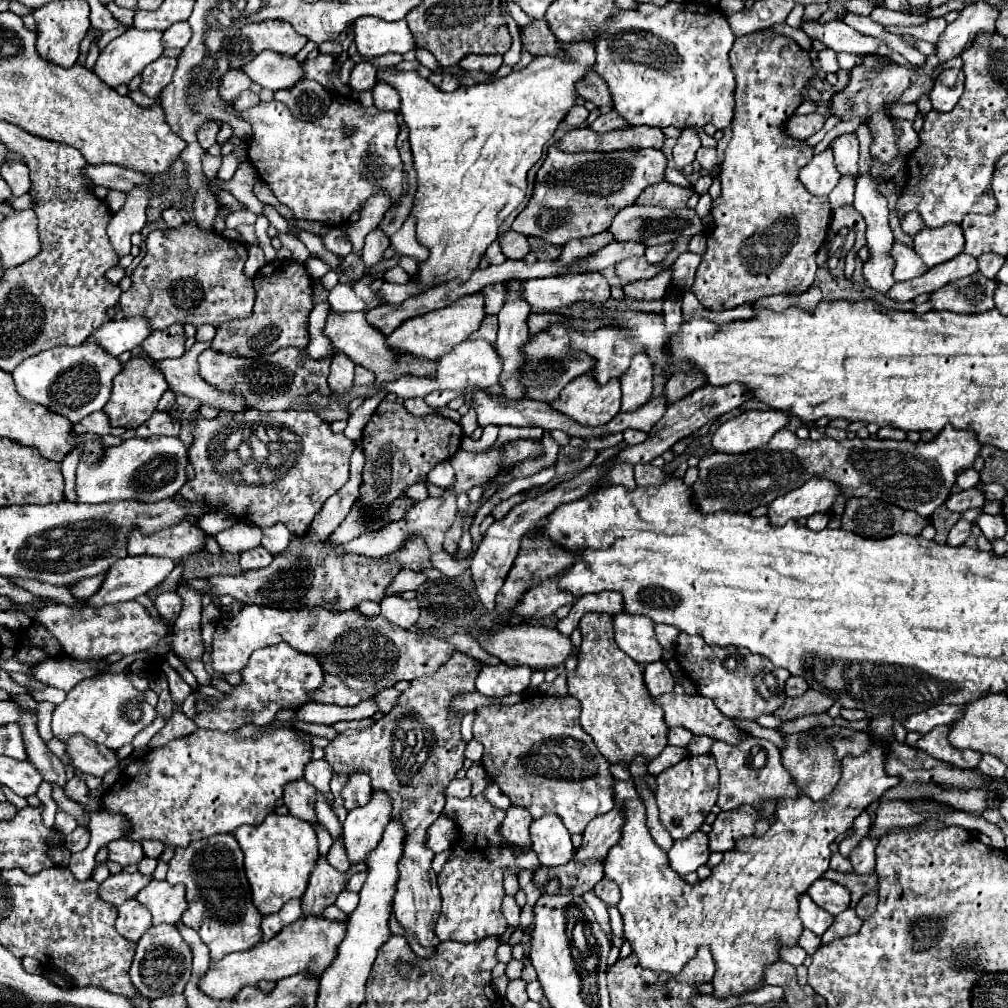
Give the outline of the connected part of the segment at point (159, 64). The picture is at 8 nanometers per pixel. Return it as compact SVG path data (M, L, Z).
M160 57L154 63L150 63L142 71L142 85L140 91L152 99L158 99L160 91L172 81L172 73L176 69L174 57Z

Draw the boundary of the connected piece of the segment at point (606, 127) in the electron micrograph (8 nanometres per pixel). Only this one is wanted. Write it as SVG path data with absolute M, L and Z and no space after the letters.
M610 111L606 115L600 115L592 125L592 131L598 131L598 133L606 133L606 131L612 131L612 129L622 129L622 127L628 127L628 123L616 113L616 111Z

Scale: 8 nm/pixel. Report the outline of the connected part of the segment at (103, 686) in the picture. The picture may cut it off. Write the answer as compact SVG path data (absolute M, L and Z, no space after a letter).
M102 673L80 681L66 699L56 705L52 713L52 733L56 739L66 741L74 735L86 735L88 739L116 751L130 743L136 733L146 729L156 719L156 709L144 701L144 695L132 687L126 673Z

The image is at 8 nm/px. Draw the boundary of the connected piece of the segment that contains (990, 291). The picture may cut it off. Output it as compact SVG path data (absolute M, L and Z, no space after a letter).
M974 273L964 279L956 279L946 283L942 289L934 291L930 301L936 311L954 311L954 313L980 313L994 307L994 291L996 281L984 277L982 273Z

